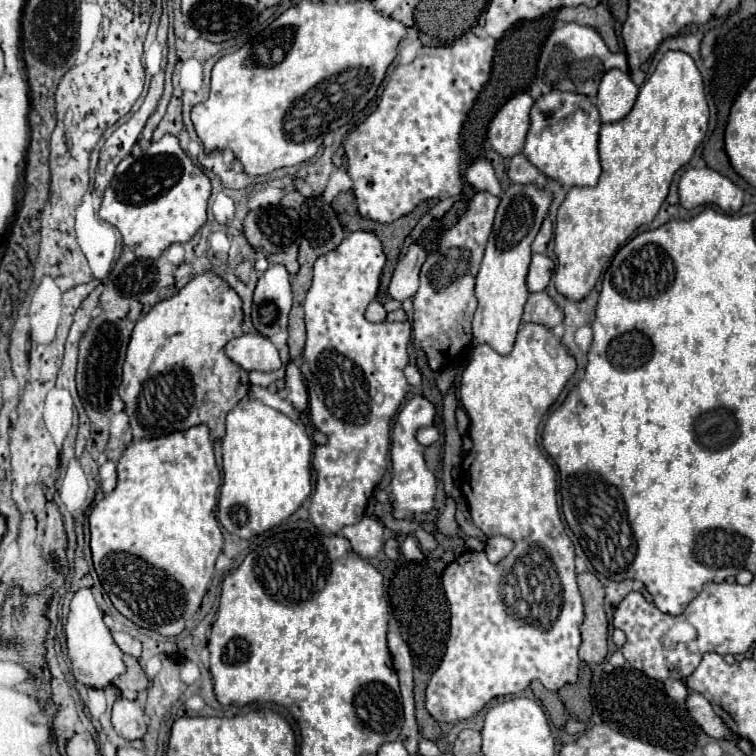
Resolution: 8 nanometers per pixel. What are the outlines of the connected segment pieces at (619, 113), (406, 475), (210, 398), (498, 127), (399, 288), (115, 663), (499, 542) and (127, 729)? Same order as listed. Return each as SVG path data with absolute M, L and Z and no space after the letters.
M609 70L599 82L597 108L601 122L619 122L627 116L635 104L639 88L633 84L631 76L621 70Z
M411 396L399 410L399 416L393 426L391 438L391 462L393 462L393 480L391 480L391 494L393 494L393 518L407 518L413 514L425 514L433 508L435 498L435 476L427 470L423 460L423 446L415 440L415 432L421 426L431 426L435 416L435 408L423 396Z
M213 272L195 276L175 296L171 296L169 300L161 300L135 322L127 346L127 358L123 364L123 380L119 386L119 396L125 404L133 438L161 438L199 424L205 424L209 428L211 440L223 438L225 416L245 394L245 388L241 386L241 368L231 362L223 350L231 338L243 334L241 322L243 310L237 292L231 290Z
M519 94L495 114L489 126L489 144L503 158L511 158L523 150L531 106L533 98L529 94Z
M411 244L407 254L403 258L399 258L399 262L393 270L393 276L391 276L389 290L387 290L393 300L403 302L417 292L419 270L421 270L421 264L425 262L425 256L427 256L427 250L423 246Z
M89 588L77 590L69 604L65 638L67 638L67 656L71 660L71 670L73 670L73 676L77 678L77 682L91 686L91 688L105 688L117 676L121 676L125 672L123 652L113 642L113 636L103 622L103 612L97 606Z
M489 536L485 542L485 554L491 562L499 562L503 556L507 556L513 548L513 542L505 536Z
M127 698L115 700L111 722L113 722L115 732L127 740L139 740L147 732L143 708L139 708L137 702L127 700Z

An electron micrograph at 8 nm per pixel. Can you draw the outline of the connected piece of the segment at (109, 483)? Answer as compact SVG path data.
M107 460L101 468L99 468L99 478L101 478L101 488L105 494L113 492L115 484L117 484L117 470L115 470L115 462Z

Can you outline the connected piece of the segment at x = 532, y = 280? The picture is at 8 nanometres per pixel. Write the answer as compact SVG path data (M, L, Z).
M533 254L531 264L529 264L529 274L527 274L527 288L529 292L541 292L549 284L551 272L553 272L553 262L545 254Z

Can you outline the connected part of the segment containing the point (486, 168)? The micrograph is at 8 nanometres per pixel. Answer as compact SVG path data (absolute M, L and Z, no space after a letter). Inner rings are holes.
M477 160L473 166L469 166L469 170L467 170L467 182L475 190L487 190L487 192L491 192L495 196L501 194L499 180L495 178L493 166L487 160Z

